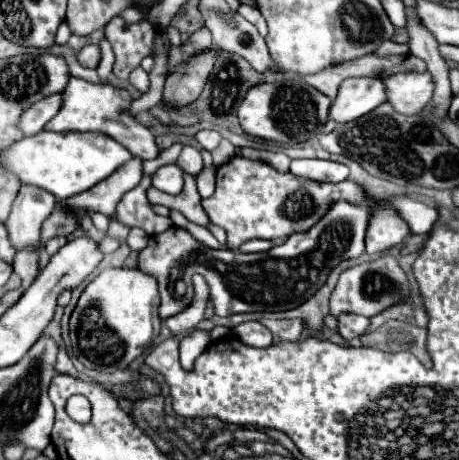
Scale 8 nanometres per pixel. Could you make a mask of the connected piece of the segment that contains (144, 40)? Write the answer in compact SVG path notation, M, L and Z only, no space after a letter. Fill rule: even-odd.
M114 17L105 26L104 36L110 42L116 57L114 75L118 79L128 79L130 71L154 51L156 29L148 21L126 23L122 17Z

